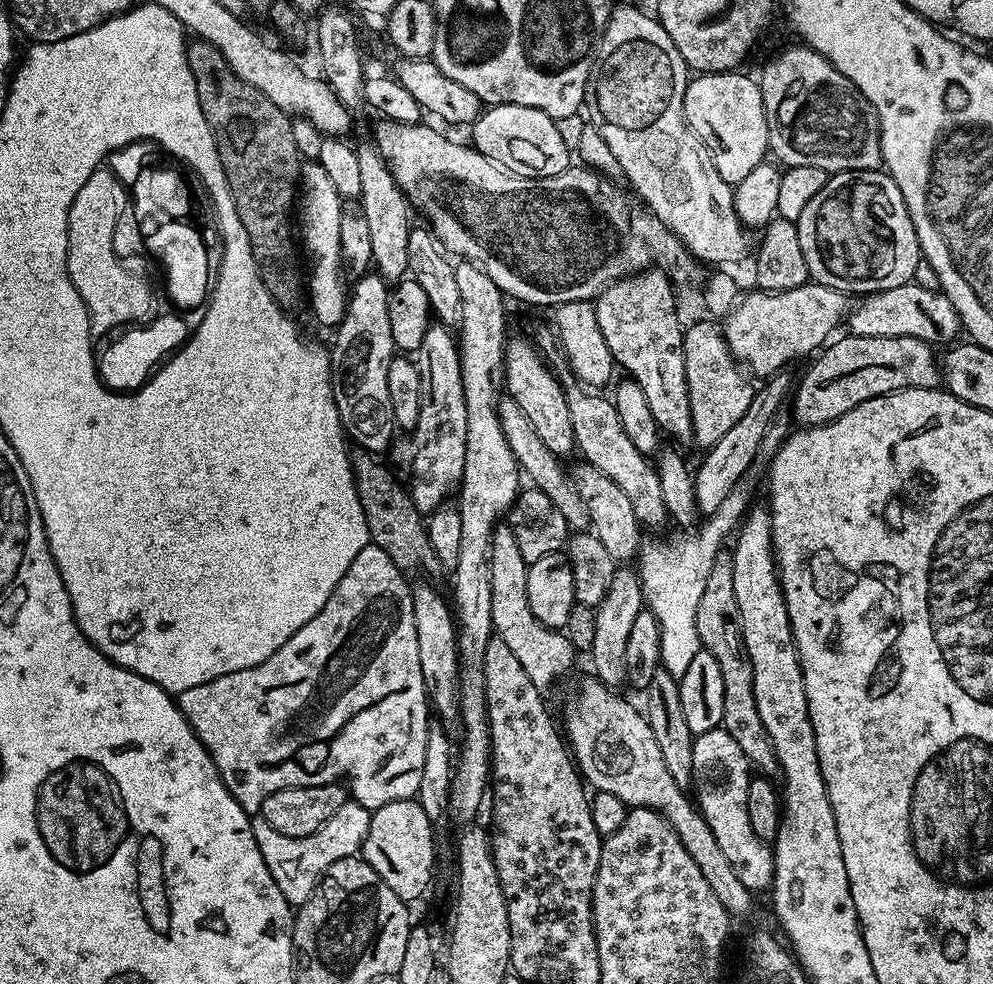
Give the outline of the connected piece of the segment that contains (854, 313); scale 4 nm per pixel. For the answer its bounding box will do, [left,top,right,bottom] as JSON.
[850,282,962,342]

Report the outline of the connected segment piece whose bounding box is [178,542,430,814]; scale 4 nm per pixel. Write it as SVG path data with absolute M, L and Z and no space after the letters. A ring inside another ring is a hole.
M369 542L350 562L350 570L342 574L342 582L334 586L334 594L322 606L322 610L306 626L302 626L289 638L283 646L266 662L258 666L250 666L246 670L238 670L234 674L222 674L222 678L214 678L210 682L202 682L202 686L190 686L190 690L179 693L180 713L194 730L194 734L206 746L210 758L216 767L216 773L230 790L233 798L240 803L242 810L250 814L259 813L262 802L278 790L290 787L316 787L323 784L334 784L346 781L347 791L351 799L357 800L369 810L386 806L386 802L411 800L417 795L421 785L422 768L425 765L428 723L430 721L430 705L428 695L422 682L422 665L418 663L418 637L414 631L414 606L412 590L405 573L391 561L384 550Z

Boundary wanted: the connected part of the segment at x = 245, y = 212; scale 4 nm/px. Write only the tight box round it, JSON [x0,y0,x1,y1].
[187,39,306,310]

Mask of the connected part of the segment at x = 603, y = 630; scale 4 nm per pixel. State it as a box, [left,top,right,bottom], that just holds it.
[590,566,645,690]

